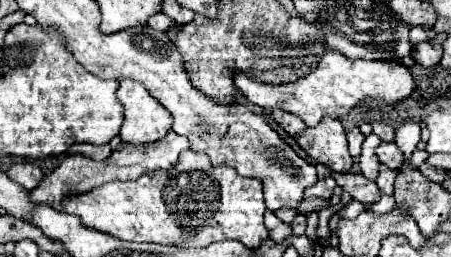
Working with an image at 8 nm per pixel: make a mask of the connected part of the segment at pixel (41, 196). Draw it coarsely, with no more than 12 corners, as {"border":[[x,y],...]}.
{"border":[[170,130],[142,151],[118,149],[106,161],[70,155],[44,177],[32,203],[62,211],[66,195],[100,183],[168,171],[190,149]]}

